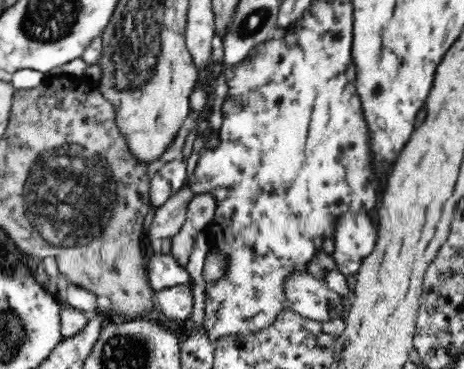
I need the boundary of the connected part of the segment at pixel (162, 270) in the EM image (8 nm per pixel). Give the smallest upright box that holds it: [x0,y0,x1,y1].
[146,253,190,292]

